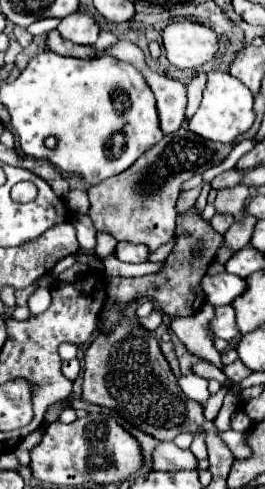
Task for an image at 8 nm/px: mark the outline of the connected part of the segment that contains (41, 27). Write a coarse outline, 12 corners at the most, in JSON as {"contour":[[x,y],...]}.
{"contour":[[39,19],[27,27],[31,35],[47,35],[61,19]]}

